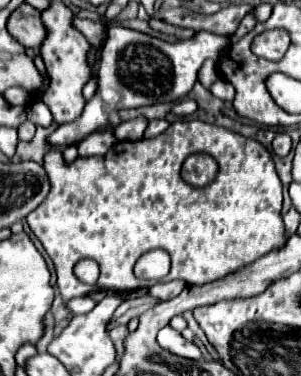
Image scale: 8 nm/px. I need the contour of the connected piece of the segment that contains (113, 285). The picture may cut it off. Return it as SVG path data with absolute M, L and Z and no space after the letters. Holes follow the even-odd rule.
M199 120L175 121L175 123L171 123L171 127L169 127L165 133L161 133L161 135L157 135L157 137L153 137L153 139L119 141L105 157L77 157L73 163L67 163L67 161L63 159L63 155L59 153L59 149L49 149L49 151L45 153L45 157L43 157L43 169L47 171L47 175L49 175L49 179L51 179L51 191L49 191L49 195L45 197L45 201L27 217L27 223L29 223L31 231L35 233L35 237L41 241L41 245L45 247L47 255L51 257L51 261L53 261L53 265L55 265L55 271L57 271L57 287L59 287L59 291L61 291L61 295L63 295L65 301L71 299L71 297L89 295L89 293L93 293L93 291L97 291L97 289L115 291L115 293L131 293L131 291L137 291L139 287L153 287L155 281L141 281L141 279L137 279L137 277L133 275L133 265L135 265L135 261L137 261L145 251L151 251L151 249L165 249L165 251L169 253L169 257L171 257L171 271L169 271L169 275L163 279L165 283L167 283L167 281L173 281L173 279L183 279L187 285L205 285L205 283L211 283L211 281L215 281L215 279L225 277L227 273L233 273L233 271L245 267L247 263L255 261L257 257L265 255L269 249L279 247L279 245L285 241L283 221L281 221L281 201L283 201L283 197L281 197L281 181L279 181L279 177L277 177L277 171L275 171L275 163L273 163L273 159L271 159L271 153L269 153L259 141L255 141L255 139L251 139L251 137L243 137L243 135L231 131L231 129L223 129L223 127L219 127L219 125L209 125L209 123ZM193 153L207 153L207 155L215 157L215 161L217 161L217 165L219 165L217 177L215 177L209 185L205 185L205 187L187 185L187 183L181 179L181 175L179 175L183 161L185 161L189 155L193 155ZM83 257L91 257L91 259L95 259L95 261L99 263L101 275L99 275L99 279L97 279L95 285L85 285L85 283L77 281L77 277L73 275L73 265L75 265L79 259L83 259Z

